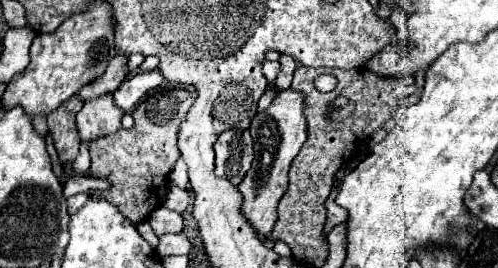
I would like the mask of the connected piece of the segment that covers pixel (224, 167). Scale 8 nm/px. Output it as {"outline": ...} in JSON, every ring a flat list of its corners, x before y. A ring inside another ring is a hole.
{"outline":[[242,129,224,131,214,143,216,175,225,177,232,185,240,185,254,161,252,137]]}

